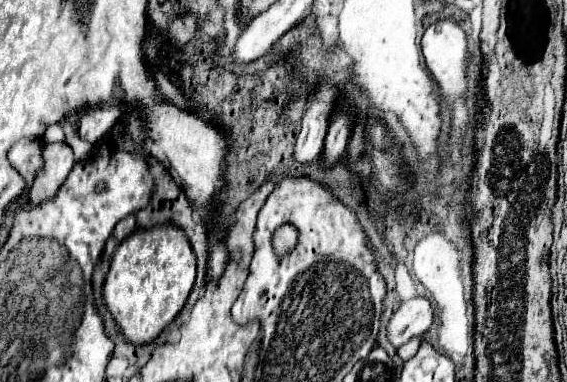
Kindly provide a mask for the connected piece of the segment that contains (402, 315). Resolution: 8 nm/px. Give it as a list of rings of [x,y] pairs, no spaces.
[[[426,297],[404,301],[388,323],[388,339],[394,347],[404,345],[416,335],[424,335],[434,323],[434,307]]]

